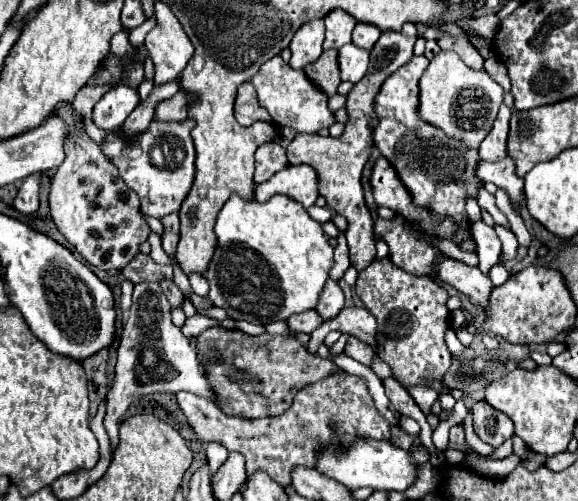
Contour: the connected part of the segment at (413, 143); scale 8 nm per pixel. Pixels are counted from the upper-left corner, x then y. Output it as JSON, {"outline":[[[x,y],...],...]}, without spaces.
{"outline":[[[414,56],[404,68],[398,68],[390,74],[376,98],[374,110],[378,116],[378,124],[372,132],[374,146],[380,154],[390,162],[396,170],[400,182],[410,192],[414,206],[426,208],[434,218],[452,218],[458,230],[454,232],[454,242],[460,246],[464,240],[472,238],[470,220],[466,218],[466,198],[478,198],[478,190],[482,188],[480,178],[476,176],[476,166],[480,162],[480,154],[476,148],[468,148],[464,142],[454,140],[440,132],[440,128],[424,122],[418,116],[418,80],[428,66],[426,56]]]}

